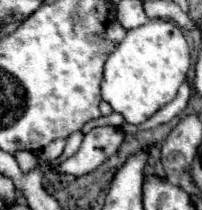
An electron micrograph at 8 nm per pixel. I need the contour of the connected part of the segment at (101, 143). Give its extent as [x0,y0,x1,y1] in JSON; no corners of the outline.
[50,126,124,176]

